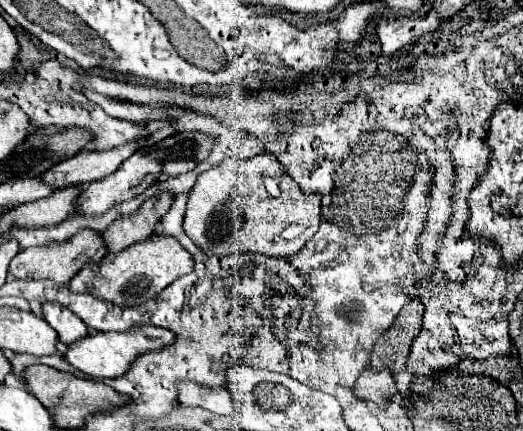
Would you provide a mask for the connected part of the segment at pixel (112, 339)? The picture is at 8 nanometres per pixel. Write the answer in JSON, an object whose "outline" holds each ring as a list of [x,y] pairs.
{"outline":[[[140,325],[128,333],[98,333],[94,337],[88,335],[86,339],[80,339],[80,341],[68,345],[66,361],[72,367],[86,373],[88,377],[116,379],[116,377],[126,375],[126,371],[130,371],[130,367],[132,367],[134,359],[138,359],[138,355],[144,355],[146,351],[160,351],[160,349],[172,345],[174,341],[176,341],[176,335],[168,329],[154,327],[154,325]]]}

